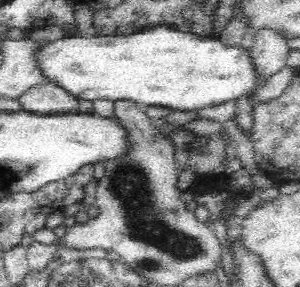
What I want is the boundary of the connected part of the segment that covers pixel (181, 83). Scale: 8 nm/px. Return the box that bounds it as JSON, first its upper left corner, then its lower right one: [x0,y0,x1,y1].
[31,25,253,111]

